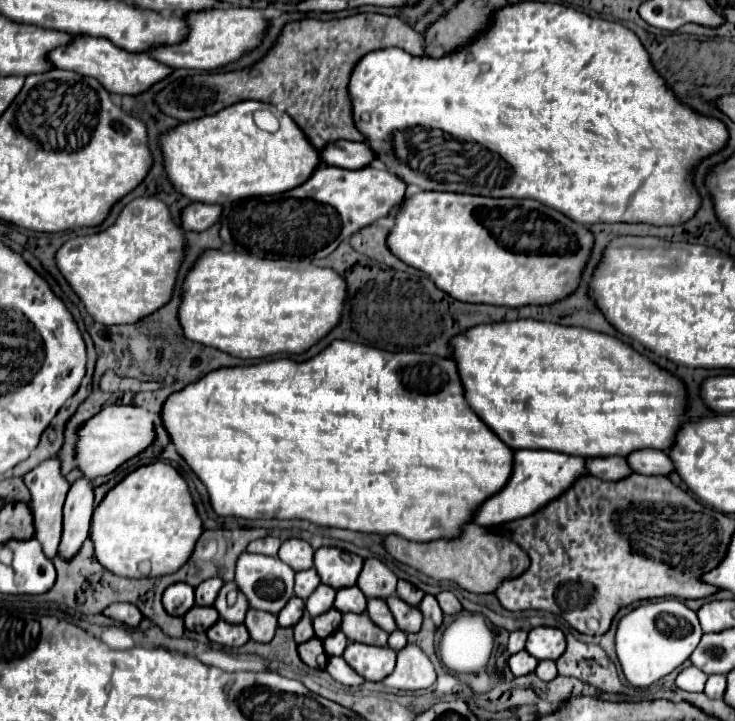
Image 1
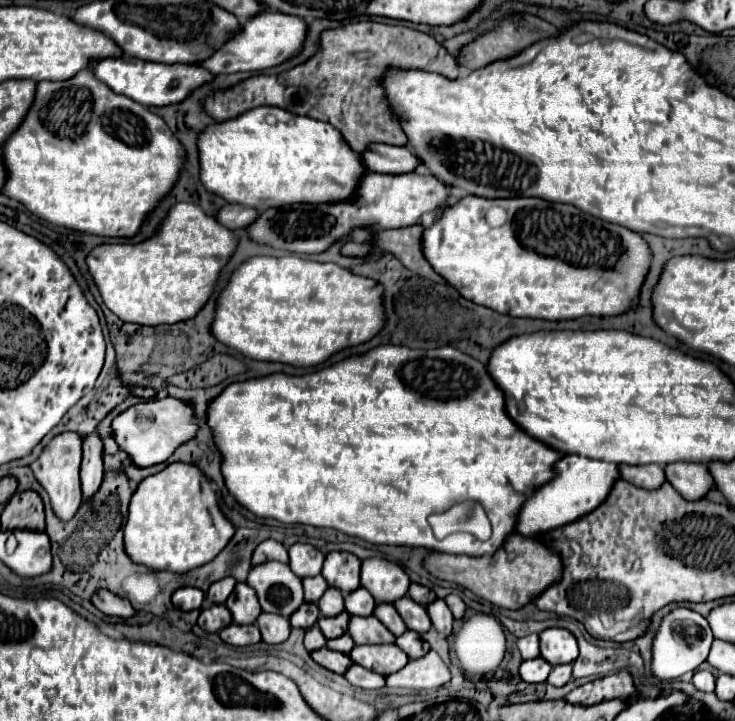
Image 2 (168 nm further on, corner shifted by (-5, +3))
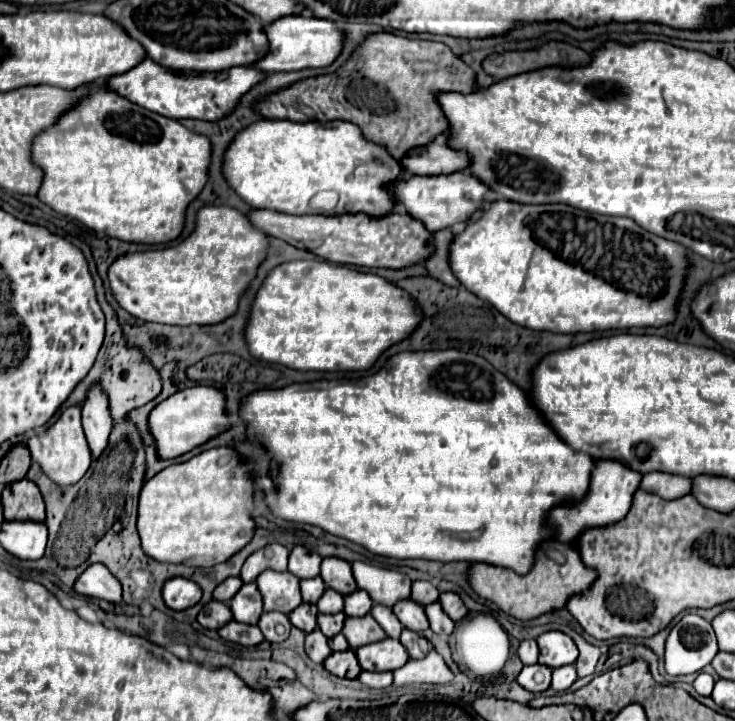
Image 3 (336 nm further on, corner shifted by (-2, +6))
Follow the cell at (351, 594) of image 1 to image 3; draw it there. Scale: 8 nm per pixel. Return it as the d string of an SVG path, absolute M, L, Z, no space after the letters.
M354 591L350 593L350 597L344 597L346 599L346 607L344 607L344 613L348 617L364 617L370 613L372 609L372 599L366 591Z

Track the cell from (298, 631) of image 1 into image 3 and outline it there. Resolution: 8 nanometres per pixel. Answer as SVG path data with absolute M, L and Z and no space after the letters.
M314 629L312 633L306 635L306 655L314 663L324 663L330 653L332 651L328 649L328 639L324 637L324 633L320 629Z

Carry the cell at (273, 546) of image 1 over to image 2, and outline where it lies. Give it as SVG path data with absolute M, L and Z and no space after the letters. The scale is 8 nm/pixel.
M265 540L265 542L261 542L255 548L255 552L253 552L253 566L255 564L263 564L267 560L279 560L279 562L287 564L289 562L287 548L281 542L277 542L277 540Z

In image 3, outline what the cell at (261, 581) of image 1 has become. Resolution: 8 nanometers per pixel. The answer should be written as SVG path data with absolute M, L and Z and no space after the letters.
M266 571L262 573L262 577L258 577L256 585L264 597L264 611L290 613L302 603L300 581L290 571Z

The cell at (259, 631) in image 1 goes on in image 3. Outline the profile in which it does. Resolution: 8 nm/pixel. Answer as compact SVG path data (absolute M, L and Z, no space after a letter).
M276 611L262 613L258 627L264 633L266 641L270 641L270 643L282 643L290 635L290 629L292 629L288 617L284 613L276 613Z

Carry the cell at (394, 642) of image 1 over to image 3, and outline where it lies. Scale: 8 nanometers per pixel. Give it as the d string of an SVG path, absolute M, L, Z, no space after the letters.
M410 629L402 631L400 643L406 647L406 651L412 659L422 659L432 651L432 643L428 639L424 639L422 633L416 633L416 631L410 631Z

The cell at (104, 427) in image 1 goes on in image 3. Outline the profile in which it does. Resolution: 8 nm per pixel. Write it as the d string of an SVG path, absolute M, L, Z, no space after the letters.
M196 385L162 401L148 417L150 433L156 439L158 455L162 459L174 459L198 445L204 445L212 437L228 431L234 425L234 419L228 415L226 395L212 385Z

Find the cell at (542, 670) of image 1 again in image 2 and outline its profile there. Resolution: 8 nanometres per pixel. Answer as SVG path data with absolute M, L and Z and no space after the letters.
M557 664L553 666L547 682L553 686L565 686L571 680L571 664Z

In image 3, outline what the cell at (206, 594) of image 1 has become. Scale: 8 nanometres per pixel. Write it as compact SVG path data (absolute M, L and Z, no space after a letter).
M230 577L230 579L222 581L222 585L218 585L218 589L214 589L214 599L228 603L238 593L240 587L242 587L242 579L240 577Z

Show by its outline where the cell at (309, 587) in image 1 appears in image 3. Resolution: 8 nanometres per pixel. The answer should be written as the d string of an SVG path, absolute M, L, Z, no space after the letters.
M320 577L304 579L300 583L300 587L302 587L302 599L304 599L304 603L318 603L318 599L326 591L326 585L324 585L324 581Z

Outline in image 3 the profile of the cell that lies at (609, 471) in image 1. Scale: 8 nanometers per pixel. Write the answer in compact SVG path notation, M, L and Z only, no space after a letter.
M648 473L642 477L640 489L650 491L666 501L680 499L692 493L692 481L688 477L670 475L670 473Z

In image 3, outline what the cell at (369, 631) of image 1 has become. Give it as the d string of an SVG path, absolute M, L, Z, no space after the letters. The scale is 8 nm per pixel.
M366 615L366 617L348 617L346 623L344 623L344 629L342 629L350 649L358 649L366 643L376 643L376 641L382 641L386 637L384 629L374 621L372 615Z

